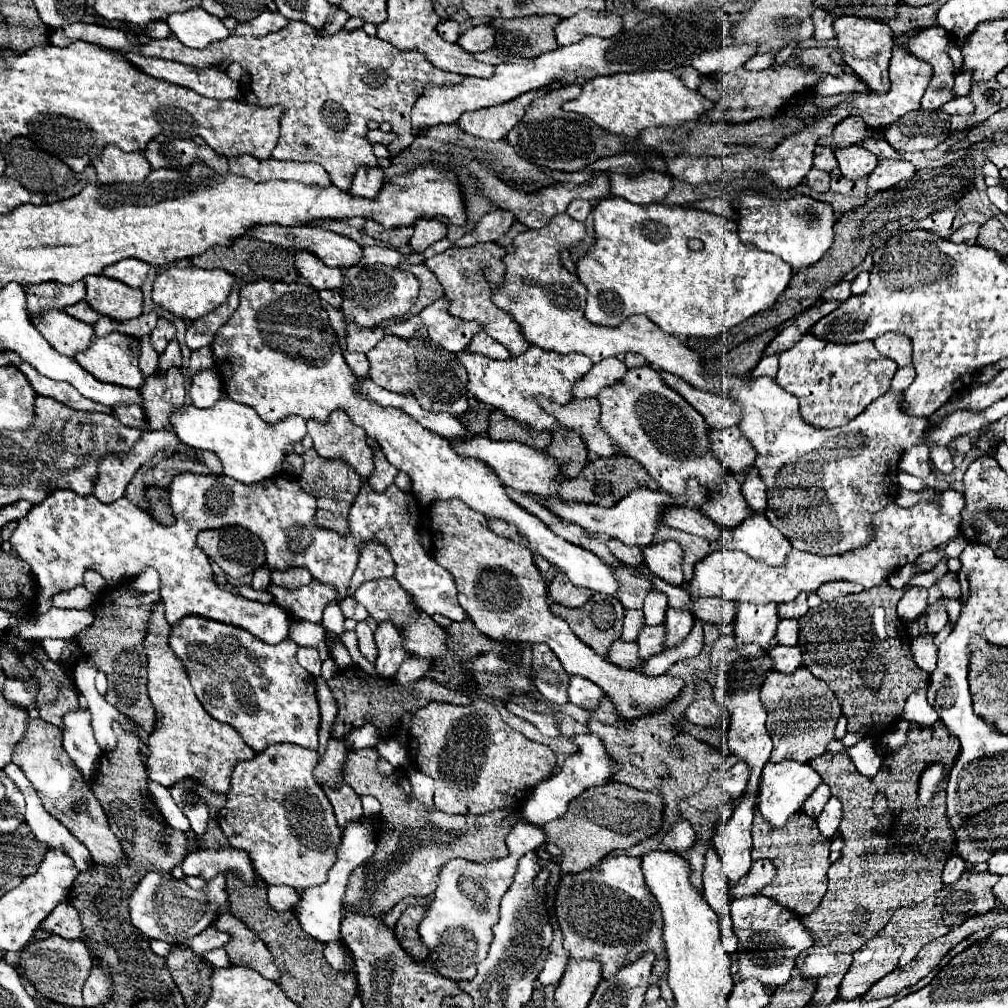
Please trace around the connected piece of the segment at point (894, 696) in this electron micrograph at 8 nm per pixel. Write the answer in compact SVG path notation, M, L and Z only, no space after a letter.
M885 581L858 595L846 595L838 601L826 603L816 613L814 609L808 609L808 613L798 619L798 649L802 651L804 667L836 693L842 705L842 713L848 719L850 733L858 733L862 729L874 731L868 735L868 739L872 739L872 735L888 733L902 719L908 695L920 689L928 689L928 673L916 667L916 663L912 661L910 635L904 621L900 621L898 617L897 603L902 593L904 589L895 589Z

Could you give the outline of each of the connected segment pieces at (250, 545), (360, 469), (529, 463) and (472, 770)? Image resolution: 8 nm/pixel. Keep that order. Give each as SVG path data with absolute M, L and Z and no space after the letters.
M242 527L210 529L198 533L198 547L222 567L228 577L244 577L264 565L262 541Z
M342 409L332 411L330 419L324 423L308 419L308 435L320 457L338 457L362 479L370 477L374 459L372 449L366 443L366 431L356 427Z
M472 435L468 439L450 439L450 445L462 457L484 461L498 473L498 477L502 477L502 483L506 487L518 489L522 493L538 493L542 497L550 497L548 483L552 479L558 479L560 469L558 469L556 461L550 455L546 455L546 451L532 449L532 447L526 447L516 441L492 441L482 435Z
M432 701L416 711L408 733L416 767L434 779L434 805L448 815L484 815L496 809L516 807L516 801L522 801L526 793L556 767L556 755L548 745L530 741L522 733L510 729L488 703L470 703L462 707Z

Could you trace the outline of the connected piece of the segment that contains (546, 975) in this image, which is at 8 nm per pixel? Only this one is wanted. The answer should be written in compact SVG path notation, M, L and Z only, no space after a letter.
M556 923L554 939L552 939L552 945L550 945L550 955L546 959L544 969L538 973L538 981L542 985L558 985L558 981L562 979L566 963L568 963L568 957L566 957L566 951L562 949L562 933L560 933L558 923Z

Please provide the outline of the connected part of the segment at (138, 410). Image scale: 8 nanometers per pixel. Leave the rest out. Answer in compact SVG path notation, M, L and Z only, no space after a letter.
M128 405L128 407L118 407L114 409L114 417L118 417L118 421L122 425L128 425L128 427L138 427L142 431L148 429L148 421L146 421L146 415L142 411L142 407L138 405Z

